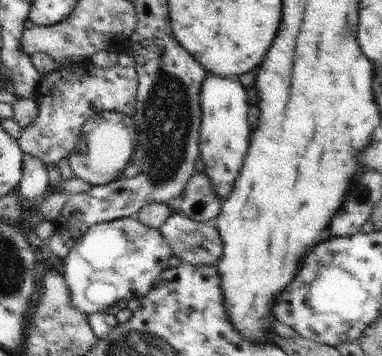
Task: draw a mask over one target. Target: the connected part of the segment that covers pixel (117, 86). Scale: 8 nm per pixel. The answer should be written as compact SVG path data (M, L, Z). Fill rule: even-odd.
M89 58L74 63L65 60L55 70L41 77L35 99L38 104L37 118L29 127L22 129L18 139L24 153L36 156L48 168L57 167L75 150L81 140L81 127L94 114L113 111L132 117L136 109L138 74L133 67L98 67Z

